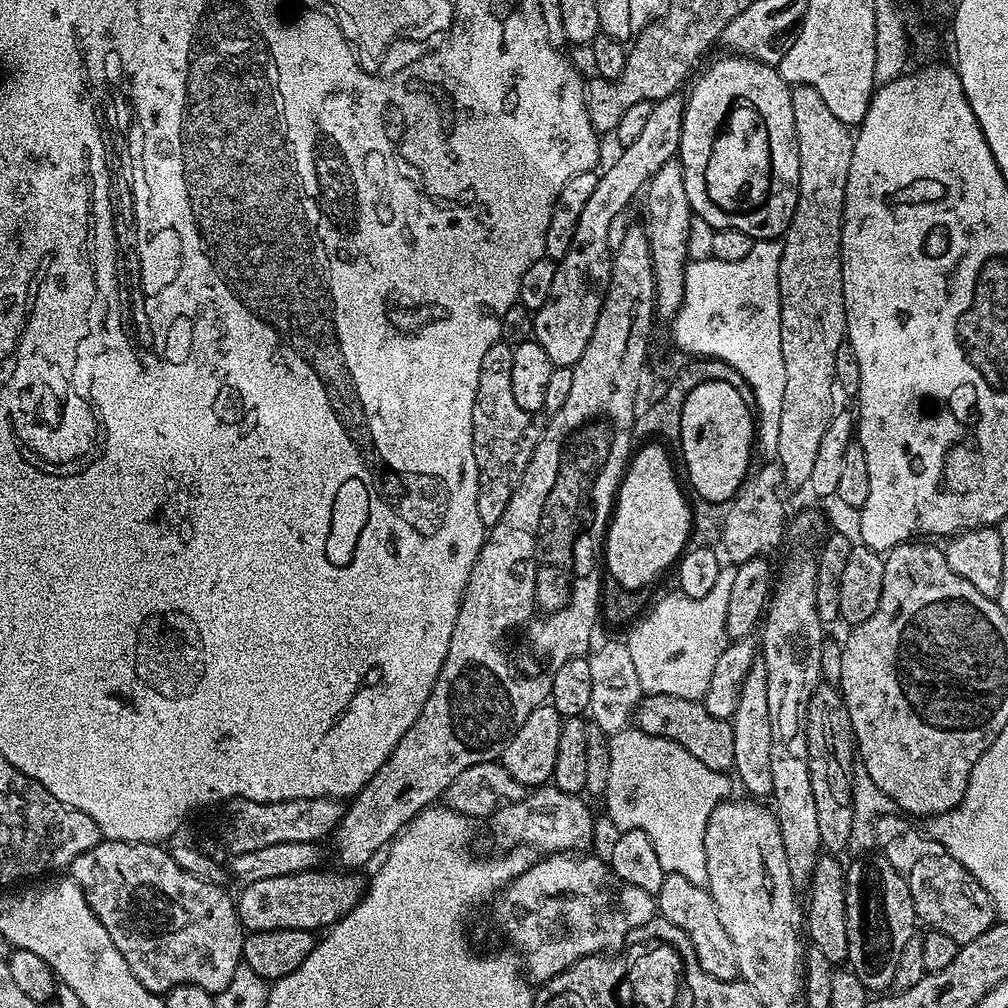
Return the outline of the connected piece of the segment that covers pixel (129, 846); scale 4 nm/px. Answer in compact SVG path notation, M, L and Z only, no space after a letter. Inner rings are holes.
M104 838L98 846L74 858L70 875L78 882L98 922L106 926L106 934L110 934L114 946L118 946L118 954L126 958L129 970L146 990L167 994L179 984L193 984L215 994L230 986L230 978L234 978L234 970L238 970L244 958L246 935L236 913L236 901L224 893L221 885L194 878L194 874L182 870L167 847L159 843L135 844L129 840Z

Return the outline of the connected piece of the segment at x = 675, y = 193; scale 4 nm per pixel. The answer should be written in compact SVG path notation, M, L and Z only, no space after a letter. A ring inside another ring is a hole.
M674 158L652 175L646 185L648 220L646 231L652 251L652 269L656 275L654 312L657 317L671 318L682 306L684 297L684 270L688 259L688 231L694 213L686 198L686 182L679 159Z

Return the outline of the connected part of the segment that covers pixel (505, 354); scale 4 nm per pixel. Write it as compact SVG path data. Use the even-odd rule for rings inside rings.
M497 342L486 350L482 367L478 369L478 390L472 411L472 433L474 434L474 458L478 466L478 518L482 518L485 529L492 529L502 518L530 458L534 446L538 446L542 424L533 413L522 410L514 402L510 391L510 366L514 362L511 343Z

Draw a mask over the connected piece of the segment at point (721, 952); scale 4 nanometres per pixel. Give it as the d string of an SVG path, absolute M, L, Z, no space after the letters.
M667 873L662 882L662 890L655 894L656 906L663 919L674 922L678 930L688 933L694 946L694 954L698 958L698 966L710 974L710 978L719 980L735 980L740 975L738 970L738 954L734 954L734 942L730 942L730 934L722 927L718 918L718 906L714 906L714 898L705 886L694 886L682 874Z

